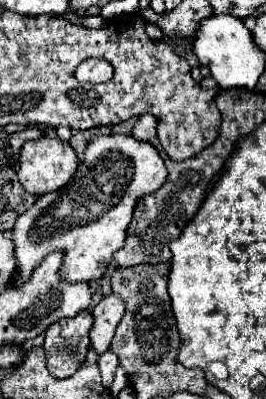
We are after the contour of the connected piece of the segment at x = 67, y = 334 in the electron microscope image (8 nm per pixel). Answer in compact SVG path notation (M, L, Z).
M81 311L75 317L59 319L45 333L45 355L47 369L53 377L65 379L73 375L83 363L89 351L89 329L93 325L93 317L89 311Z

